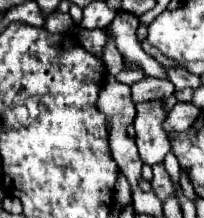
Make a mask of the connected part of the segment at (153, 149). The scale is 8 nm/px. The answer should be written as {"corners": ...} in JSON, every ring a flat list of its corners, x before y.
{"corners":[[148,100,136,104,136,146,144,164,154,166,170,152,170,140,162,124,168,116,166,100]]}

